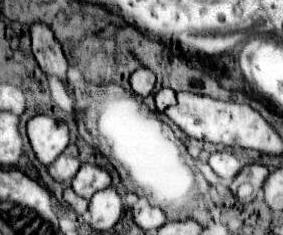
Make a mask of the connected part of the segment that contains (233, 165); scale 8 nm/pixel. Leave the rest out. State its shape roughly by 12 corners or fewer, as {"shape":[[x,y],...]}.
{"shape":[[213,152],[209,166],[227,182],[237,176],[241,162],[229,152]]}

